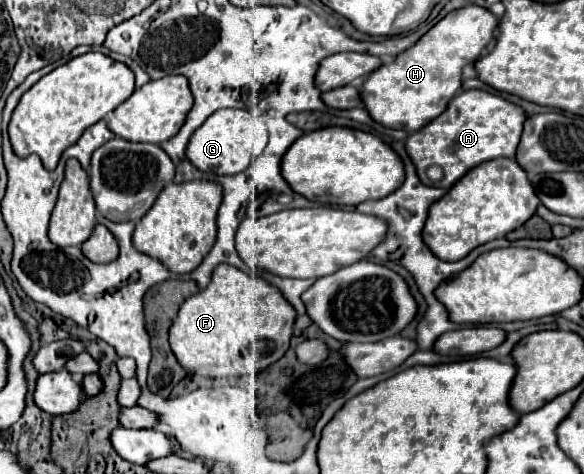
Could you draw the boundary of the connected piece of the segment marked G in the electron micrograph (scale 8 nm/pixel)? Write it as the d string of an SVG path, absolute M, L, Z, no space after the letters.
M226 108L216 110L190 138L186 156L188 160L202 172L214 172L214 174L238 174L250 166L250 160L254 160L266 146L268 146L270 134L262 118L252 116L250 112Z

